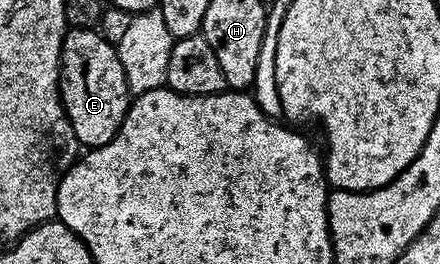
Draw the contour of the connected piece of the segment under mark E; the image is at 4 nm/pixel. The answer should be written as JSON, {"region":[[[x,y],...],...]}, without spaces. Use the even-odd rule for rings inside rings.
{"region":[[[70,29],[61,49],[61,104],[78,143],[92,148],[107,144],[119,132],[129,111],[131,95],[117,47],[96,29]]]}

